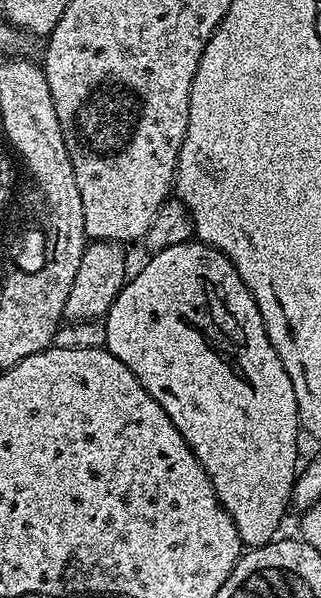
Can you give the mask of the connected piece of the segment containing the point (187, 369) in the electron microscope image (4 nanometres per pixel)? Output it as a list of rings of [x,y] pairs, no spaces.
[[[189,242],[163,248],[161,252],[151,253],[147,258],[149,260],[141,266],[140,273],[133,280],[131,277],[125,283],[118,298],[114,298],[107,316],[103,317],[106,351],[114,354],[114,358],[118,358],[118,362],[122,362],[122,366],[126,366],[126,370],[130,370],[130,374],[134,374],[134,378],[138,378],[138,382],[142,382],[142,386],[150,394],[150,398],[154,398],[154,402],[158,402],[158,406],[162,406],[162,410],[166,410],[170,422],[174,422],[178,434],[182,434],[182,438],[198,458],[202,470],[206,470],[220,504],[226,510],[226,514],[230,514],[230,518],[238,530],[241,545],[248,548],[260,548],[263,544],[269,544],[272,540],[277,539],[279,532],[276,531],[279,530],[280,523],[284,520],[284,511],[290,508],[292,487],[298,475],[296,439],[302,436],[302,429],[298,402],[294,398],[294,386],[290,382],[290,374],[286,374],[286,366],[282,366],[282,358],[278,358],[278,354],[266,334],[266,326],[262,322],[258,302],[254,302],[250,290],[242,282],[238,270],[230,262],[230,258],[226,258],[226,254],[210,247],[209,244]]]

